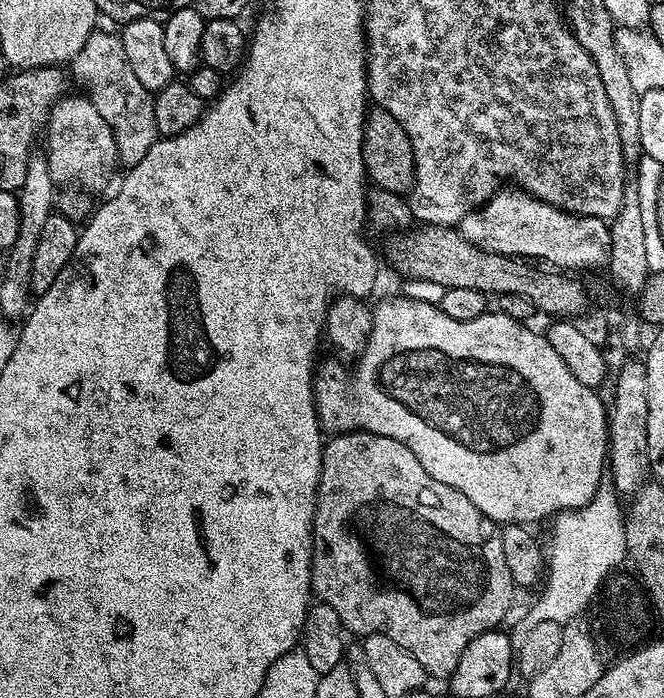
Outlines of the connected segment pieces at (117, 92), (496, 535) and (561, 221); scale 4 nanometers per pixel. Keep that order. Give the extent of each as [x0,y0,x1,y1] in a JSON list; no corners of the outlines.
[[70,30,158,166],[312,430,514,677],[459,186,612,274]]

